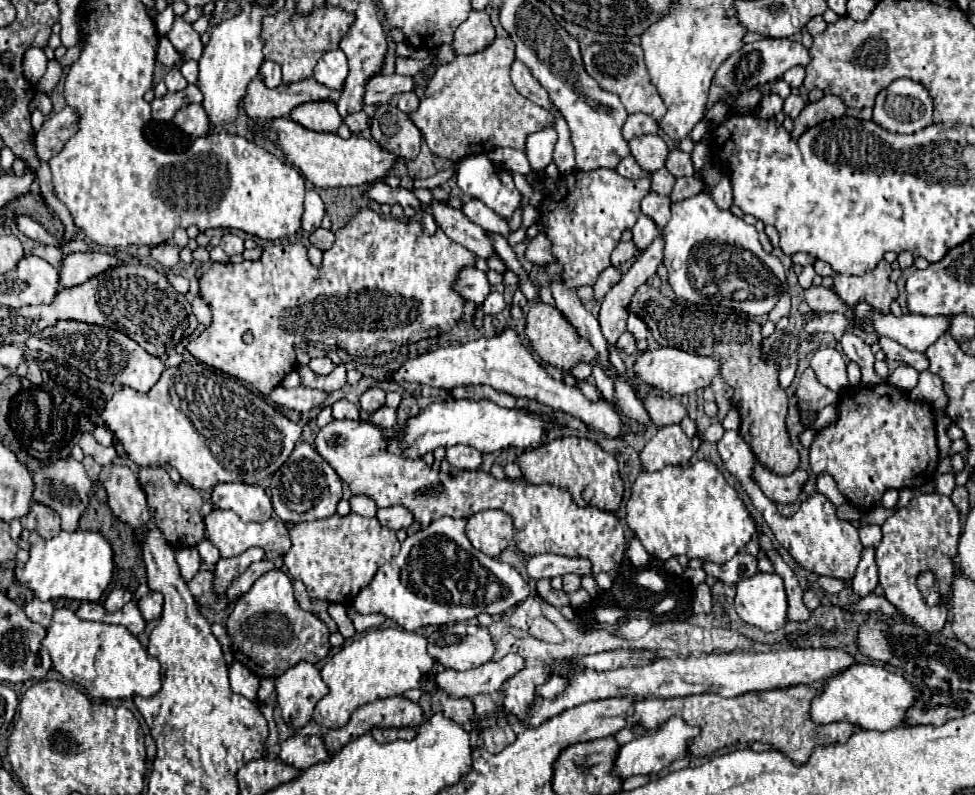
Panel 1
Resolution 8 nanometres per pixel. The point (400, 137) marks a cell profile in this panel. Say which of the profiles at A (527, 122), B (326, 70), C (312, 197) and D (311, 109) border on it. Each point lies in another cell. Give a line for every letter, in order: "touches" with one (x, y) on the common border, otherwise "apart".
A: touches (416, 126)
B: apart
C: apart
D: apart

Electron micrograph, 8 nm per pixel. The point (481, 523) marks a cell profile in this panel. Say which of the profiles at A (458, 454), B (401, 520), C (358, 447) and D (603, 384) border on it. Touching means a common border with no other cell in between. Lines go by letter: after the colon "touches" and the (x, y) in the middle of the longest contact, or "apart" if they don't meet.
A: apart
B: apart
C: touches (502, 511)
D: apart

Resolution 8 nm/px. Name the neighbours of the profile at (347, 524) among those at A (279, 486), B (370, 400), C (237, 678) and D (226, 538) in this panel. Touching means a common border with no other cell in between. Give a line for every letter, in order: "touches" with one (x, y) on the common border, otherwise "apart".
A: touches (315, 519)
B: apart
C: apart
D: touches (290, 541)

